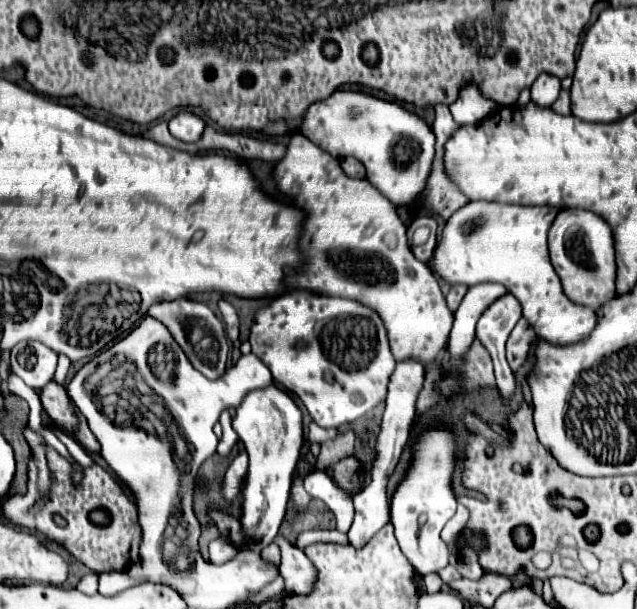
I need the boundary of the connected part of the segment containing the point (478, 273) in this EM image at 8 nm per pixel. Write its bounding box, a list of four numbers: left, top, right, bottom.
[429,200,597,346]

